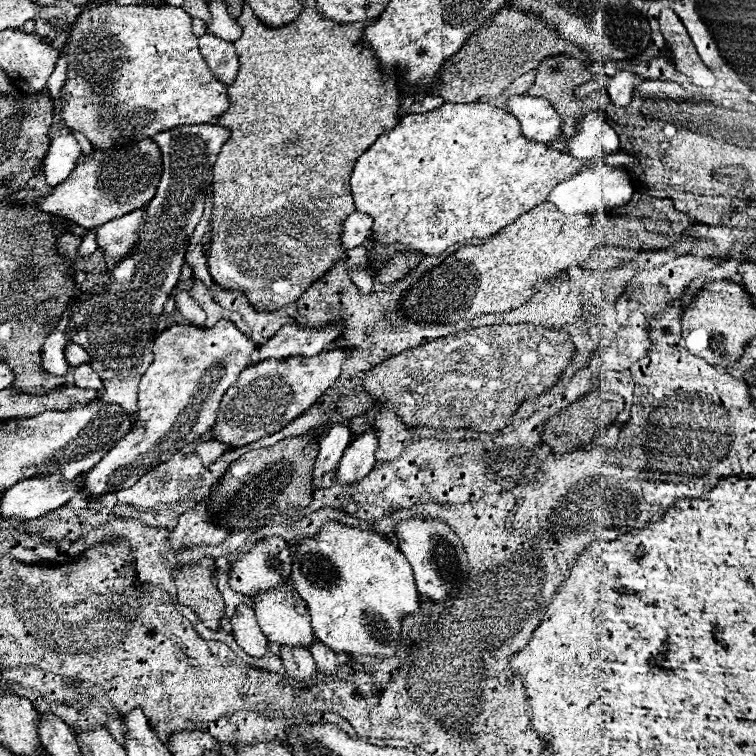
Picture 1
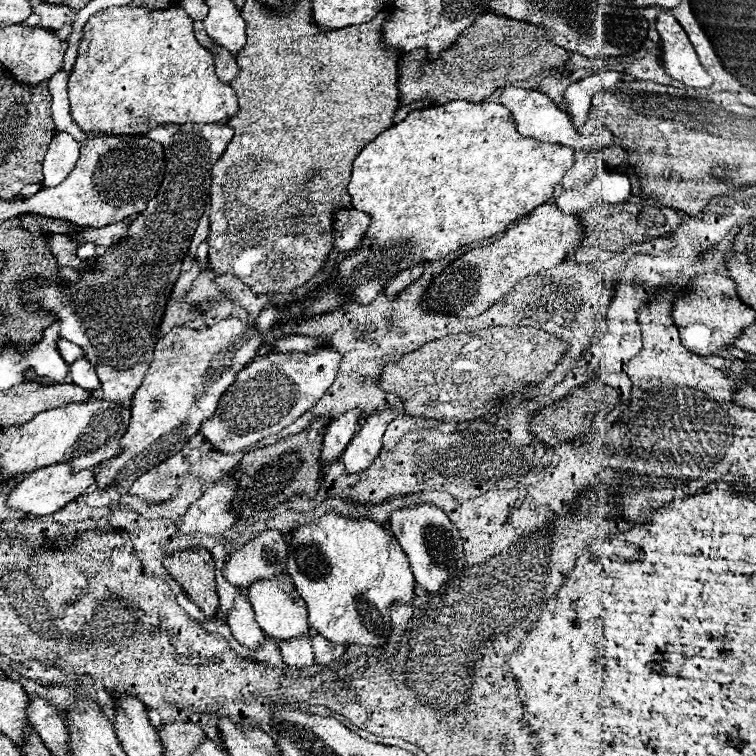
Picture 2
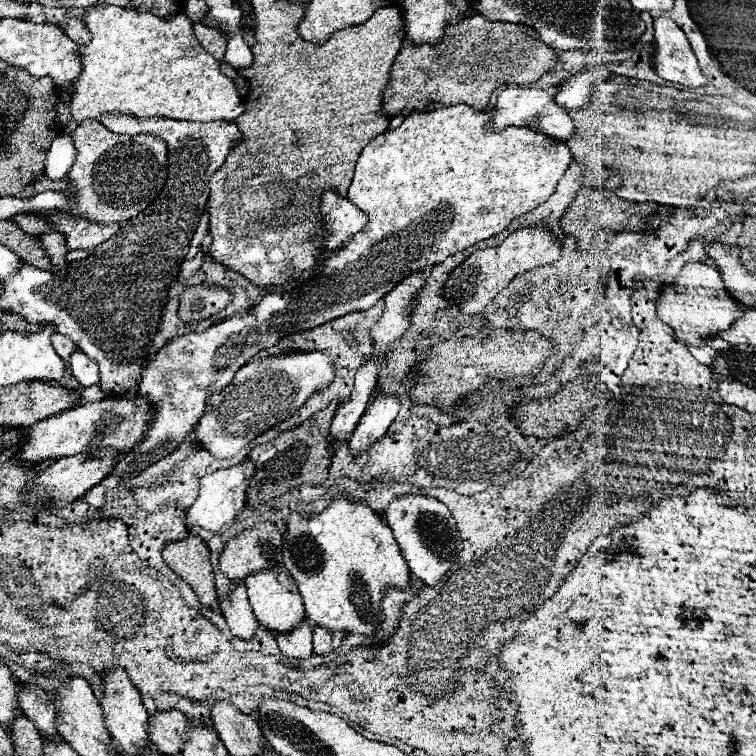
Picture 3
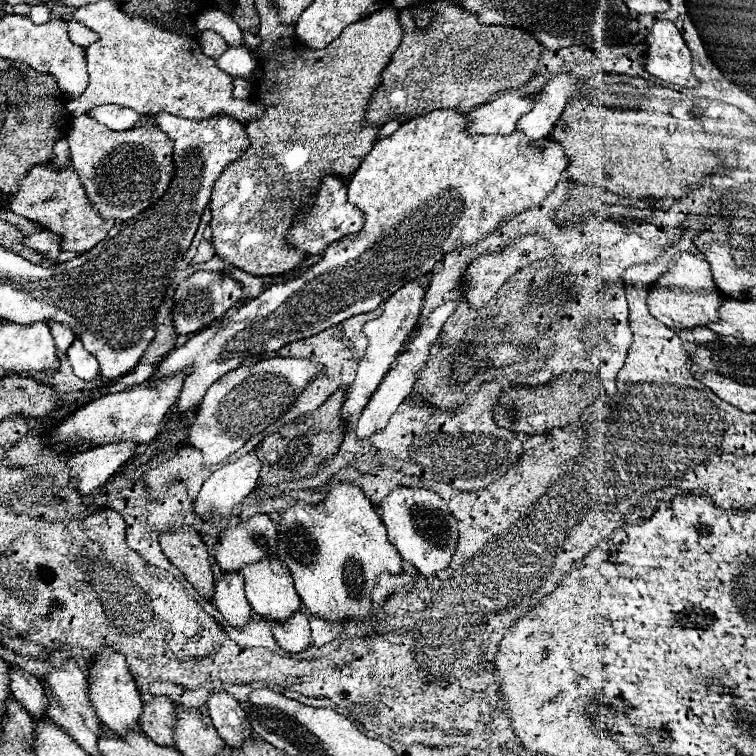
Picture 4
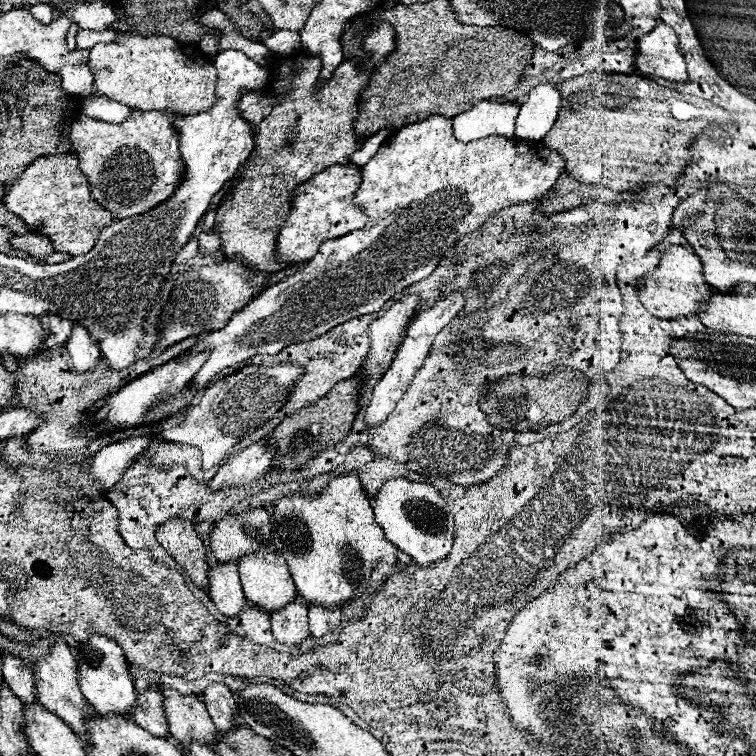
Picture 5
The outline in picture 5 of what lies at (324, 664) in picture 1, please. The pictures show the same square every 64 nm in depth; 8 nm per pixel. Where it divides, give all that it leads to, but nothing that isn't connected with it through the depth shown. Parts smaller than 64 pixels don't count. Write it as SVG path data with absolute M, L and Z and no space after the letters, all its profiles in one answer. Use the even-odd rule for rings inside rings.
M320 604L308 606L308 618L310 618L310 632L316 638L322 638L330 634L340 624L340 608L324 608Z

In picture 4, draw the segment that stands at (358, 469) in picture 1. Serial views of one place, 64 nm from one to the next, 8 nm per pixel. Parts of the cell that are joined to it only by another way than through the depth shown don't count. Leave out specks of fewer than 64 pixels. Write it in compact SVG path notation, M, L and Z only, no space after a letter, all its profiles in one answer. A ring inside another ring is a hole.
M450 300L450 302L442 304L442 306L438 306L434 312L430 312L428 320L416 328L416 334L414 334L412 340L402 348L402 352L398 354L398 358L396 358L396 362L392 364L390 372L384 376L384 380L380 382L380 386L374 390L368 406L364 408L364 412L362 412L362 416L360 416L358 424L356 424L356 436L358 436L360 440L362 440L362 438L368 438L368 436L372 436L374 432L378 432L380 428L384 428L384 424L388 424L390 416L398 410L398 404L410 394L412 384L414 384L414 380L416 380L416 374L418 374L418 372L426 366L426 362L428 362L428 354L430 354L430 348L432 348L434 340L438 338L442 326L444 326L446 320L454 314L456 308L458 308L458 302Z

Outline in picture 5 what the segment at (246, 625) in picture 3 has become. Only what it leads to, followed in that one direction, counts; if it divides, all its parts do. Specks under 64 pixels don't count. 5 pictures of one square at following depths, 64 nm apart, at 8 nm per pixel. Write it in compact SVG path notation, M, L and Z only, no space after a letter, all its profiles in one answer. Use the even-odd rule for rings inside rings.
M216 562L208 568L208 594L218 606L218 610L226 616L234 616L246 604L238 568L230 562Z

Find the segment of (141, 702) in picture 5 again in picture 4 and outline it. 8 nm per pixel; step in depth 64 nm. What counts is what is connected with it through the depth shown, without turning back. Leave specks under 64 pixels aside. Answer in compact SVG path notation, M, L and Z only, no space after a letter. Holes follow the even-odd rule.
M154 696L142 704L140 728L158 744L174 746L174 708L166 696Z

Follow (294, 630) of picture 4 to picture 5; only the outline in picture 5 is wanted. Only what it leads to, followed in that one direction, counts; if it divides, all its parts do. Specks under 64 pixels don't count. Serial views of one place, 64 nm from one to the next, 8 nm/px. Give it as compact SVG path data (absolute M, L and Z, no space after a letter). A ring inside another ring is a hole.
M298 594L290 604L286 604L284 608L270 614L272 632L278 642L294 646L310 636L306 608L308 606L304 602L300 602L300 594Z

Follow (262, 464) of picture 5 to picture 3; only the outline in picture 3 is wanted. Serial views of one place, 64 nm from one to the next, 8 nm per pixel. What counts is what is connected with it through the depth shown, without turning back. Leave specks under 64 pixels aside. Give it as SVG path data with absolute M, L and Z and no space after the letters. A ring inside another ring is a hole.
M242 460L230 468L218 470L214 474L208 474L200 480L200 496L196 498L196 502L188 508L186 520L188 524L196 524L202 526L206 530L222 530L226 524L230 524L236 516L236 512L244 506L244 494L250 486L250 480L256 472L256 464L252 464L252 460Z

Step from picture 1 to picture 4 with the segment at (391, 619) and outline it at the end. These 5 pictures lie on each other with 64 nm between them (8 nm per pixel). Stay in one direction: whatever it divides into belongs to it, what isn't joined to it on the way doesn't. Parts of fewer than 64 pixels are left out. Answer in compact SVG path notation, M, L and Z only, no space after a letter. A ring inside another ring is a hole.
M350 482L334 484L324 502L306 504L296 500L286 504L278 516L276 546L294 576L306 612L330 620L370 620L374 612L370 592L376 576L380 572L402 572L402 556L388 542L386 528L372 502Z

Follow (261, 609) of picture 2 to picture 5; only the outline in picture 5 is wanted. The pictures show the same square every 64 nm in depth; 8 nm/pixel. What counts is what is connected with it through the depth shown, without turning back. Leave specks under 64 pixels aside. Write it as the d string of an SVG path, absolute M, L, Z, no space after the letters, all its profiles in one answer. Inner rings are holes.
M264 544L256 552L242 556L238 560L238 572L240 572L240 582L242 582L246 598L252 600L254 604L258 604L262 610L268 610L268 612L280 610L280 608L284 608L284 604L288 604L290 600L296 598L294 580L292 580L292 576L288 572L286 560L270 544Z

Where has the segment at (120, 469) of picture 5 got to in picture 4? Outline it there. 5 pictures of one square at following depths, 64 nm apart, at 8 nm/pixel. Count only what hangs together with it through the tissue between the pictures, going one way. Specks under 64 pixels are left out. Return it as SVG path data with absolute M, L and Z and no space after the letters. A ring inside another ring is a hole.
M138 442L106 444L70 458L68 464L72 468L72 478L78 482L78 490L82 494L100 490L134 456L138 446Z

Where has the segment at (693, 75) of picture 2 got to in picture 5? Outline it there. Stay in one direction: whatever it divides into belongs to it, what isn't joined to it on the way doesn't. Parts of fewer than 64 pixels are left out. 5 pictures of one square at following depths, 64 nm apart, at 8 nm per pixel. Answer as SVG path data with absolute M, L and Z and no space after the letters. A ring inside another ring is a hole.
M666 24L638 38L638 52L634 56L636 74L658 76L670 82L686 82L686 60L678 50L678 38Z

